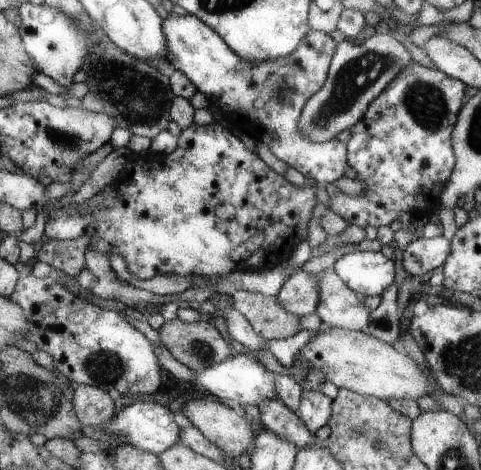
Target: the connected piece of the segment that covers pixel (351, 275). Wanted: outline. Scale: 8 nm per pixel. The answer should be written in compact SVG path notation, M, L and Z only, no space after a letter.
M382 251L352 252L342 256L332 268L348 288L363 297L380 297L398 278L394 262Z

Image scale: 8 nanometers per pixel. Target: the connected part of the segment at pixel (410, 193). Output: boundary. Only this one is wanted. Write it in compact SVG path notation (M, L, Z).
M417 62L406 67L391 84L374 100L367 112L354 127L347 146L347 163L356 170L357 178L364 181L364 196L352 197L346 193L330 196L332 211L340 215L349 225L380 228L397 220L402 212L431 220L442 208L442 192L455 170L456 155L452 134L462 99L465 84L448 76L441 70L432 70Z

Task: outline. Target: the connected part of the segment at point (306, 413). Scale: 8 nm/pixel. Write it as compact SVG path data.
M302 391L301 405L296 413L303 425L314 434L326 426L331 417L332 399L318 391Z

